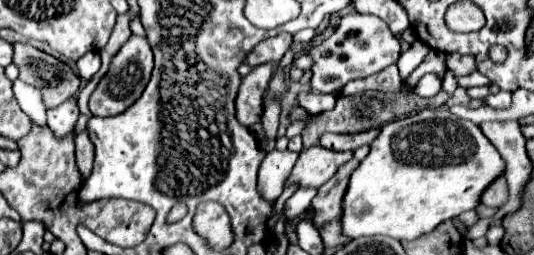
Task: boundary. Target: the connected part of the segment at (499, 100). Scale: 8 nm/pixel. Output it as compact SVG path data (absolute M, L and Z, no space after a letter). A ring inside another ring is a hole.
M498 91L498 93L494 93L494 95L488 95L488 97L484 97L484 105L488 105L488 107L500 107L500 109L504 109L504 107L508 107L510 105L510 93L504 93L504 91Z

